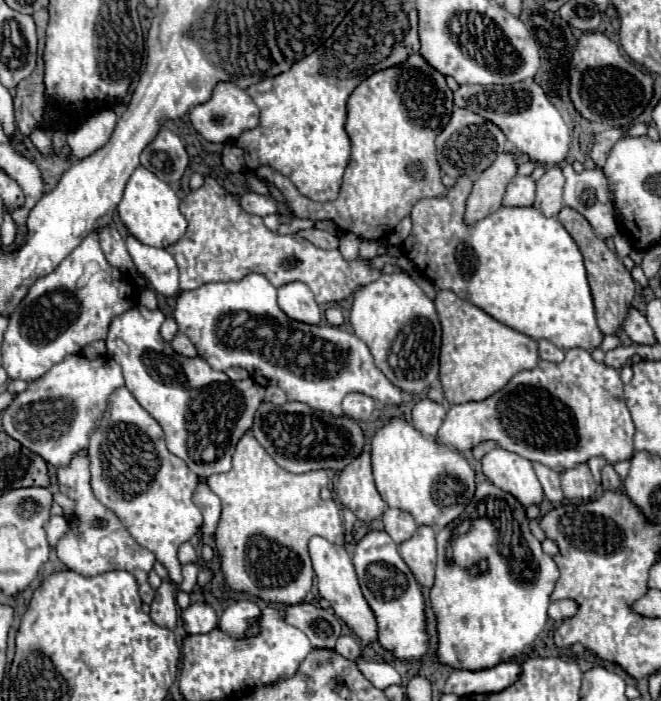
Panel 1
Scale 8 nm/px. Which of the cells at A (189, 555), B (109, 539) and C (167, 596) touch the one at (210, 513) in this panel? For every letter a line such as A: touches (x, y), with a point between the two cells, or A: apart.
A: apart
B: apart
C: touches (196, 506)

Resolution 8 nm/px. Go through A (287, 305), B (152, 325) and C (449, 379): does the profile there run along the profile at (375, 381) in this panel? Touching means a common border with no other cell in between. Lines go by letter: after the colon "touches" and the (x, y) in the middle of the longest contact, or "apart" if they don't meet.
A: touches (291, 317)
B: touches (209, 363)
C: apart

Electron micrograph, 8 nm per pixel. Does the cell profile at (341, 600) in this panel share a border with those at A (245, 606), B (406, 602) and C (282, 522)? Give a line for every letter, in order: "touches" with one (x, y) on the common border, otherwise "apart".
A: apart
B: touches (363, 595)
C: touches (308, 550)

